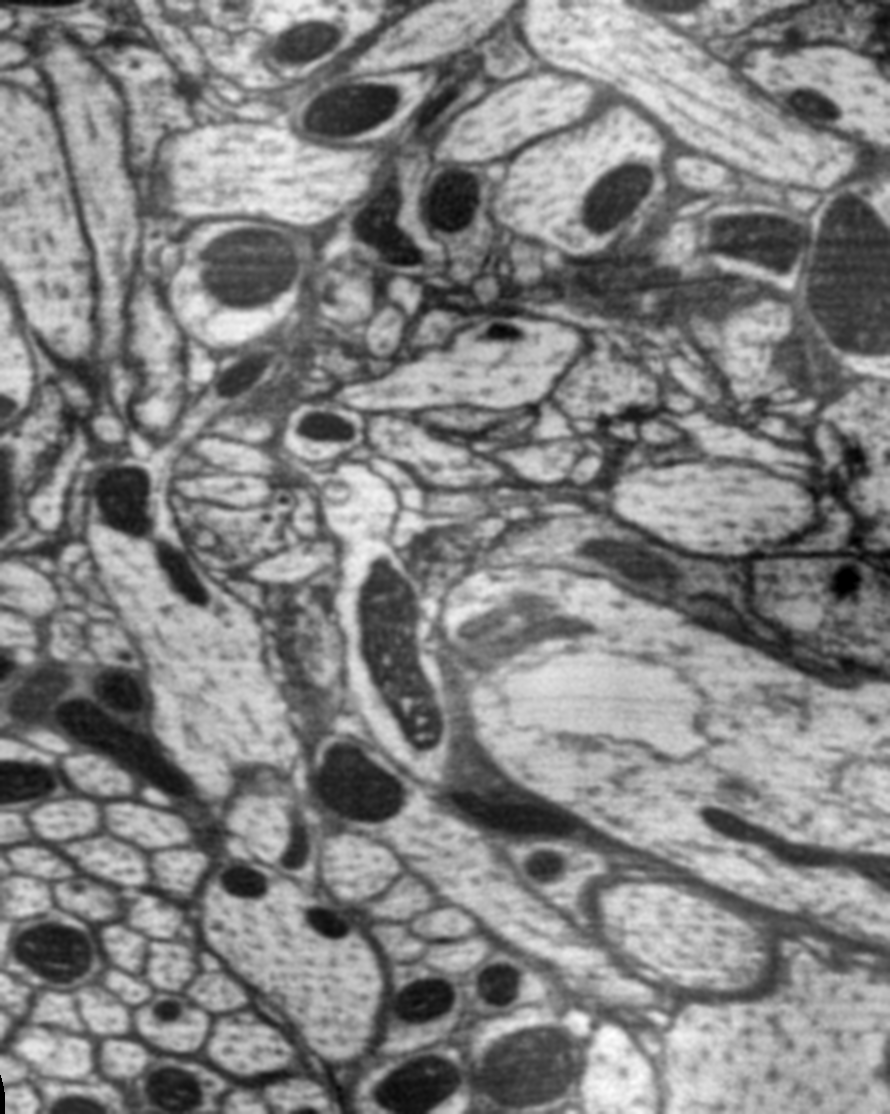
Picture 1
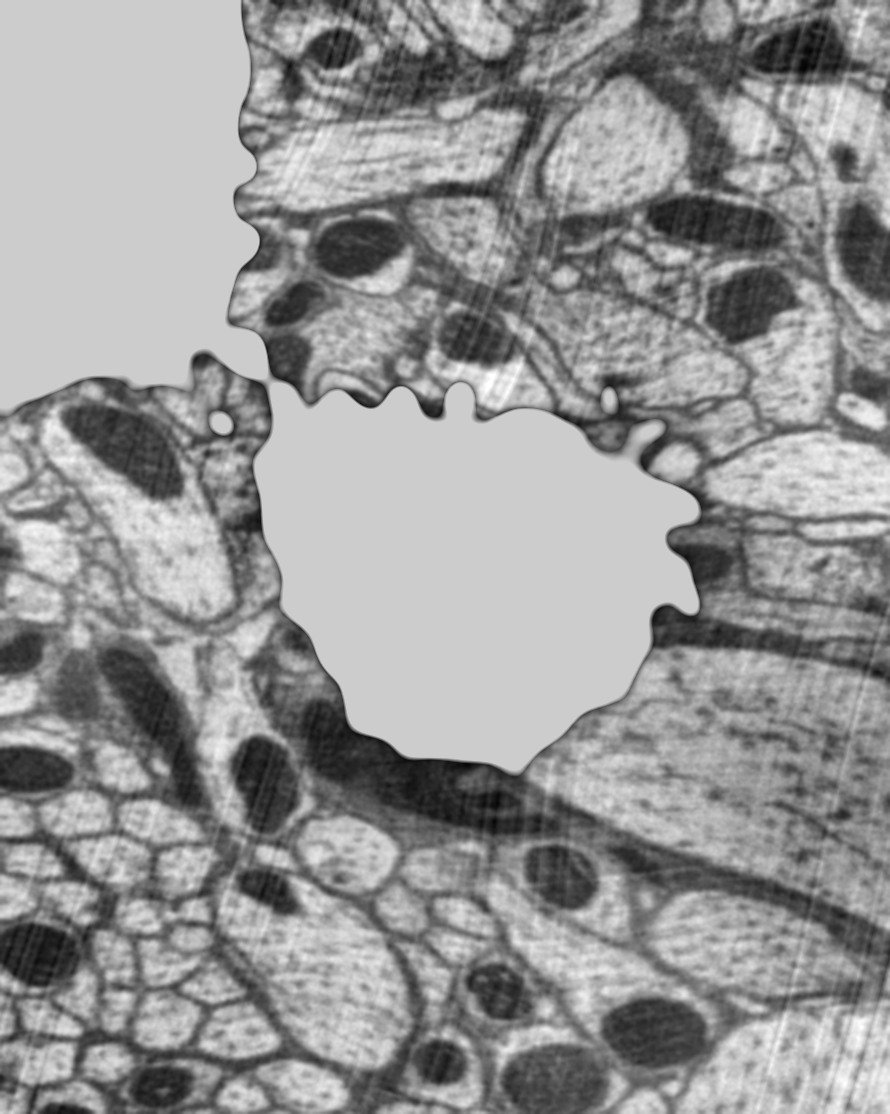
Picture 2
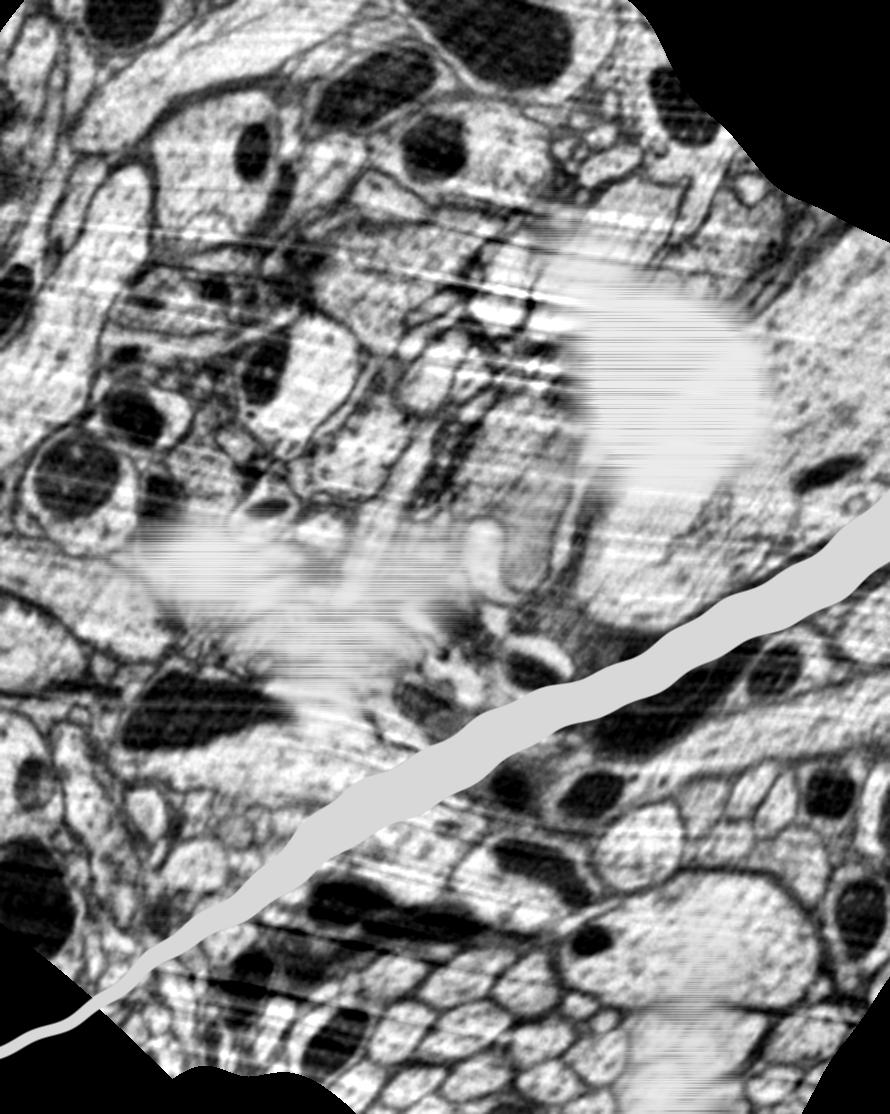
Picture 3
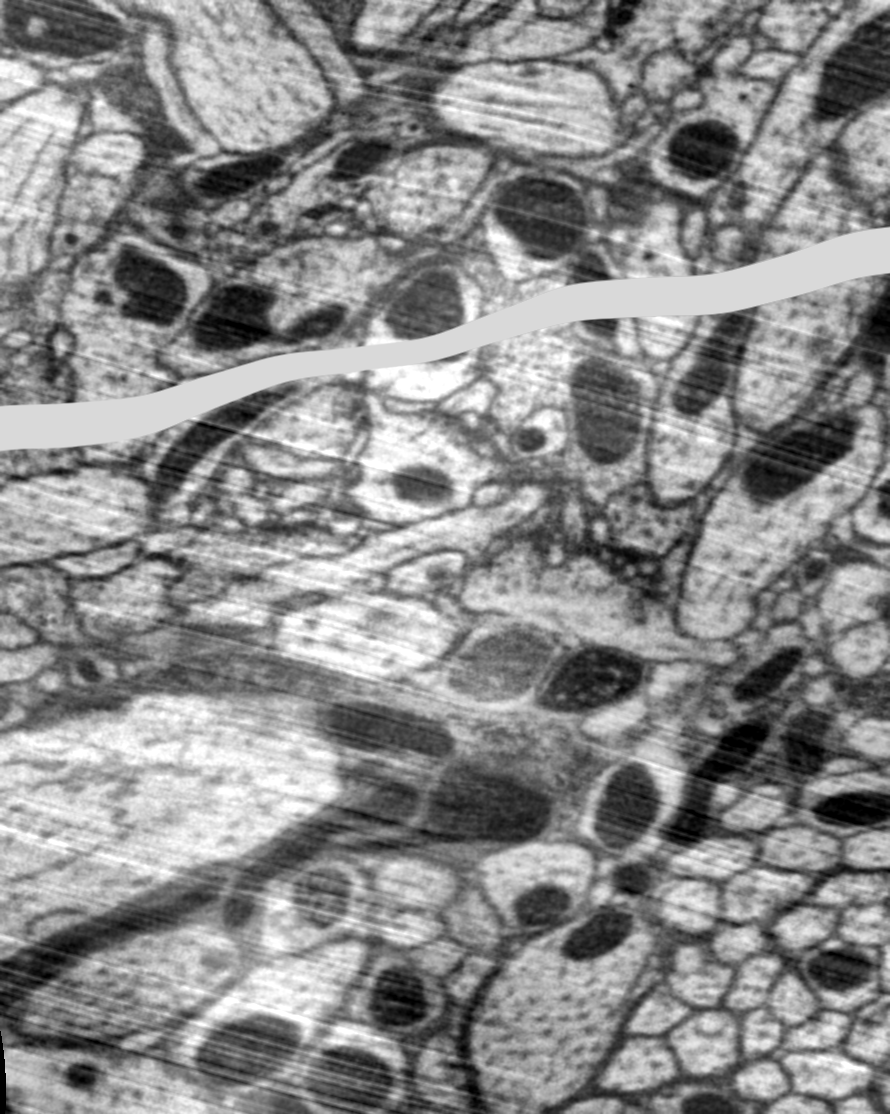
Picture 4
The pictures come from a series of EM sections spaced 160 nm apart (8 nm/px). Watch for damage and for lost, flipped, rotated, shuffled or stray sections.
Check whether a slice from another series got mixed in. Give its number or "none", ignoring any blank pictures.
none

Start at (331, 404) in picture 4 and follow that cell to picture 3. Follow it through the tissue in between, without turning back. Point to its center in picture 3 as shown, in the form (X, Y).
(425, 386)

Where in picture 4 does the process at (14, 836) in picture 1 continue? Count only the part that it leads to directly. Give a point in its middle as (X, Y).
(873, 851)

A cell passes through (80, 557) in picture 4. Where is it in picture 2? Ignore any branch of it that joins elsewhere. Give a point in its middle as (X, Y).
(839, 530)

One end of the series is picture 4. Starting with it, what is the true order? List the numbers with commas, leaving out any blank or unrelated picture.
4, 2, 3, 1

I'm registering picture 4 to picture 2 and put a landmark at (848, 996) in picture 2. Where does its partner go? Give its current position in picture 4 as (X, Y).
(67, 1030)

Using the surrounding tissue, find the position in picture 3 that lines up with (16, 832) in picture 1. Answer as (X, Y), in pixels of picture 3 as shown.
(370, 1086)

